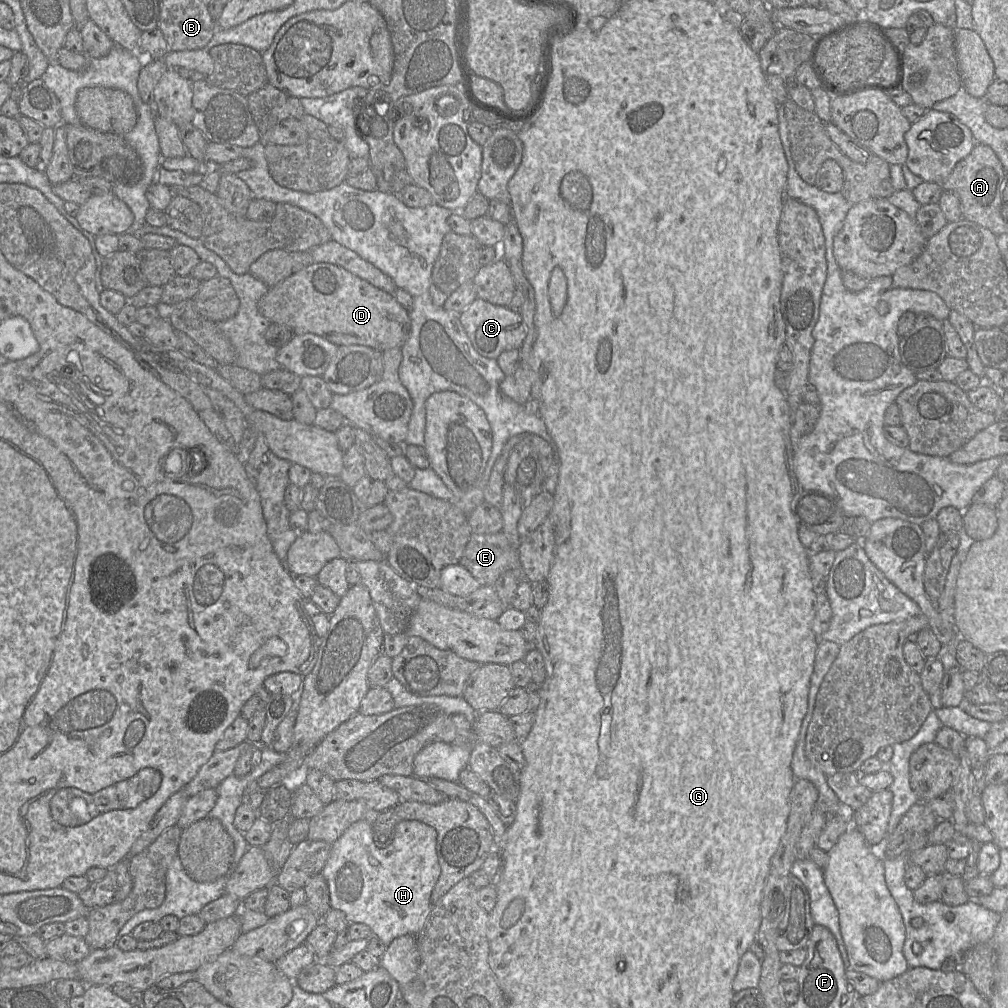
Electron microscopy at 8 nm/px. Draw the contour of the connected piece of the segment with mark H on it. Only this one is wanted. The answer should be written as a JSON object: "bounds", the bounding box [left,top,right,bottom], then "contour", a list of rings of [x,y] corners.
{"bounds":[321,815,441,946],"contour":[[[371,815],[365,819],[355,822],[342,834],[339,839],[337,839],[333,844],[331,844],[329,858],[321,872],[327,882],[327,886],[329,889],[330,907],[332,909],[342,911],[345,914],[349,924],[362,923],[367,925],[372,931],[372,936],[378,937],[386,946],[388,946],[397,937],[406,934],[417,935],[417,933],[423,927],[432,908],[431,894],[441,873],[441,868],[438,862],[438,856],[436,851],[436,845],[437,831],[433,827],[417,820],[404,820],[394,827],[394,838],[392,842],[386,848],[381,849],[378,848],[373,841]]]}

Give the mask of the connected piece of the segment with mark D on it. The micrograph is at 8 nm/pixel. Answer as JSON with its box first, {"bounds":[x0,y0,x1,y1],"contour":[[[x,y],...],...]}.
{"bounds":[258,263,411,352],"contour":[[[314,263],[296,271],[275,286],[258,302],[259,312],[271,323],[285,325],[294,335],[315,334],[337,345],[363,345],[383,352],[401,348],[411,328],[409,311],[395,298],[344,268],[330,263]]]}

